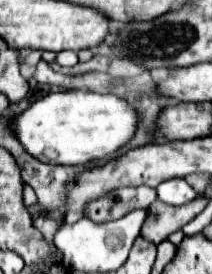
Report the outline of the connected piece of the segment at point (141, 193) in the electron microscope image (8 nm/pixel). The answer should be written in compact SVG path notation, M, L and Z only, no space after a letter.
M140 185L140 187L120 187L108 193L106 197L92 201L86 207L86 217L92 221L114 221L124 217L126 213L152 205L156 199L156 191L152 187Z

